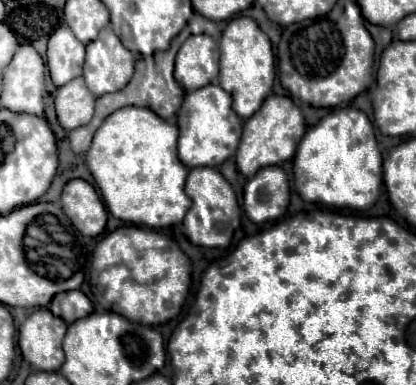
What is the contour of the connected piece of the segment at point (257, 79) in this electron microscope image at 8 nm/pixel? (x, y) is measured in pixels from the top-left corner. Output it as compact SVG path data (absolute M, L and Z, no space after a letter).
M236 17L228 21L220 37L220 85L232 95L232 109L248 119L272 91L274 83L274 53L266 33L250 17Z

